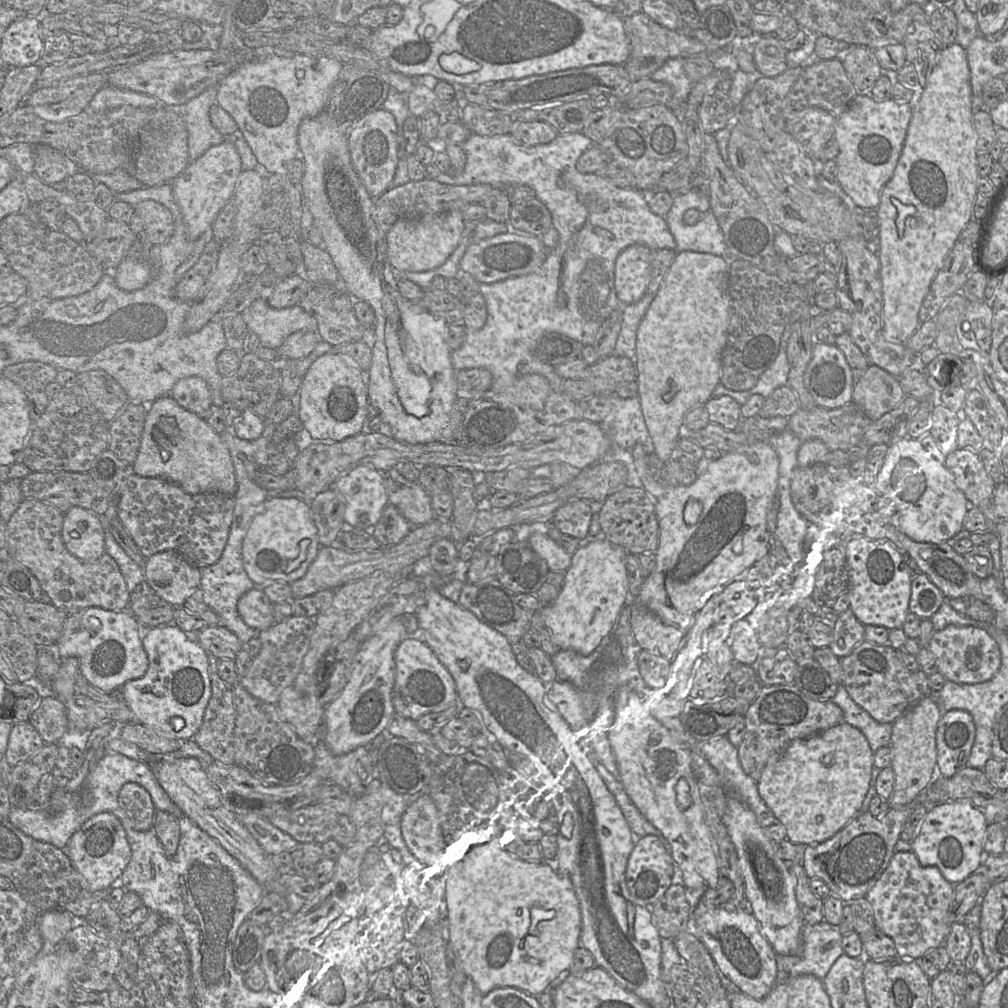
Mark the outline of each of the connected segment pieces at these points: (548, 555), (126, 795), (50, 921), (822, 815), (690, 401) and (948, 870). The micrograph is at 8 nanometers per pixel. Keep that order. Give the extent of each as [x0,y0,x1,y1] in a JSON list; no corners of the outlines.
[[527,530,572,573],[118,783,156,831],[38,910,85,947],[757,721,873,846],[635,252,730,462],[911,799,988,884]]

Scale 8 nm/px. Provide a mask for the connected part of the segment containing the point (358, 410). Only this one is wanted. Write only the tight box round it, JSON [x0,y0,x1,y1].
[296,349,368,443]

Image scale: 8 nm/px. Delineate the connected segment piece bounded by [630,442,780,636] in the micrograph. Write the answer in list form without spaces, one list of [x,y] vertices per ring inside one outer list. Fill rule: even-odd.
[[[750,442],[744,448],[711,460],[706,471],[691,485],[665,486],[651,475],[648,466],[649,453],[644,444],[636,444],[630,453],[642,488],[654,504],[659,524],[657,566],[653,574],[646,578],[637,599],[663,623],[677,628],[686,636],[692,631],[700,611],[709,599],[722,593],[730,583],[744,577],[767,555],[771,536],[767,528],[767,514],[773,506],[780,509],[779,457],[771,443]],[[691,500],[698,500],[703,506],[694,525],[688,525],[684,520],[686,504]]]

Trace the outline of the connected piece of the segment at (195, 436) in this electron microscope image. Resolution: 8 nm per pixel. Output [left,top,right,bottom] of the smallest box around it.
[133,394,237,496]

